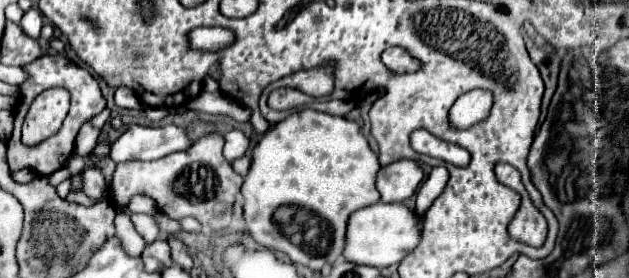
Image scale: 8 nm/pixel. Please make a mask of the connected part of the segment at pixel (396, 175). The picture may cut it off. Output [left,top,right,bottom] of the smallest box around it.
[376,160,424,202]

